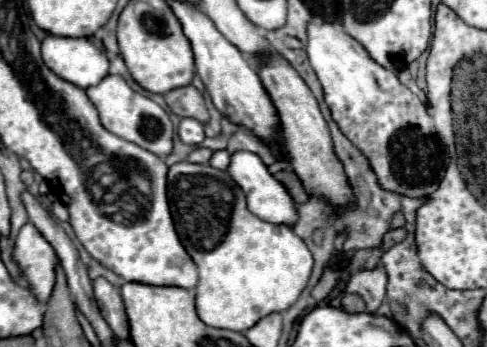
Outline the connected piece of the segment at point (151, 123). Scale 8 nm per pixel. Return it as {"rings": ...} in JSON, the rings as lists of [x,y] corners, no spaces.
{"rings":[[[106,75],[98,85],[88,87],[86,95],[88,95],[90,103],[96,107],[100,123],[110,133],[114,133],[130,143],[136,143],[138,147],[142,147],[146,151],[152,151],[158,157],[166,157],[172,151],[174,127],[172,127],[168,113],[152,99],[132,91],[120,75]]]}

